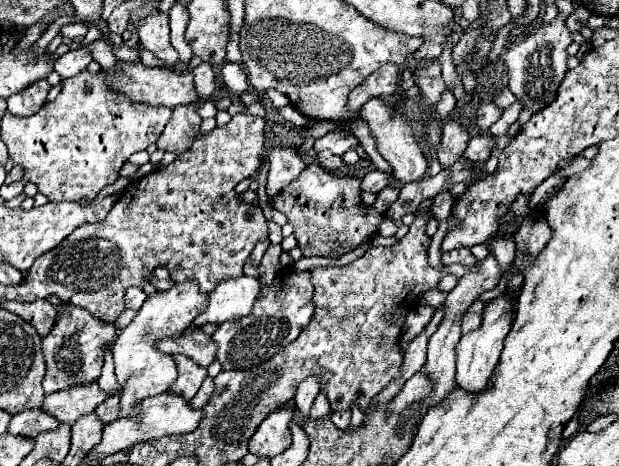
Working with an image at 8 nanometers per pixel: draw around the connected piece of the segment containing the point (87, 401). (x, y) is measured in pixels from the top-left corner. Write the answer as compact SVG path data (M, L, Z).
M92 382L88 386L72 386L68 390L60 390L56 394L48 394L44 398L42 410L46 414L52 414L62 424L74 424L78 418L92 414L92 410L106 398L98 388L98 382Z

